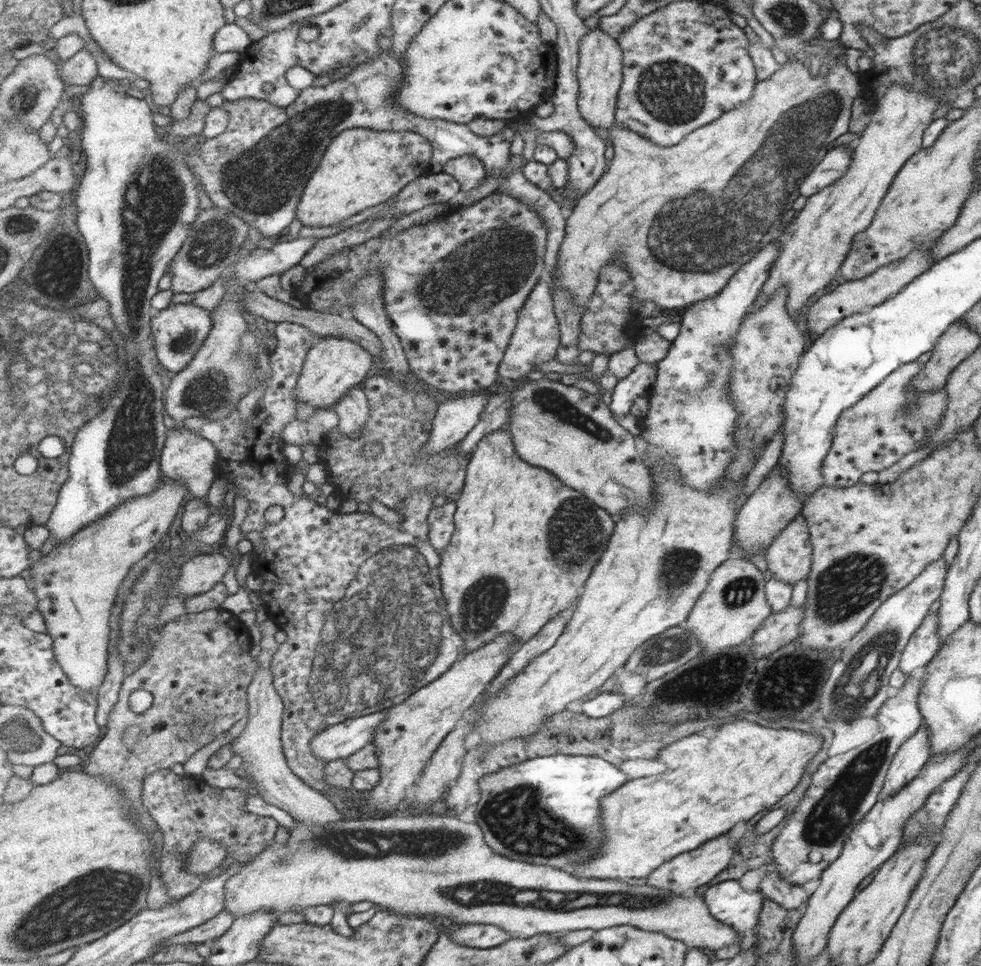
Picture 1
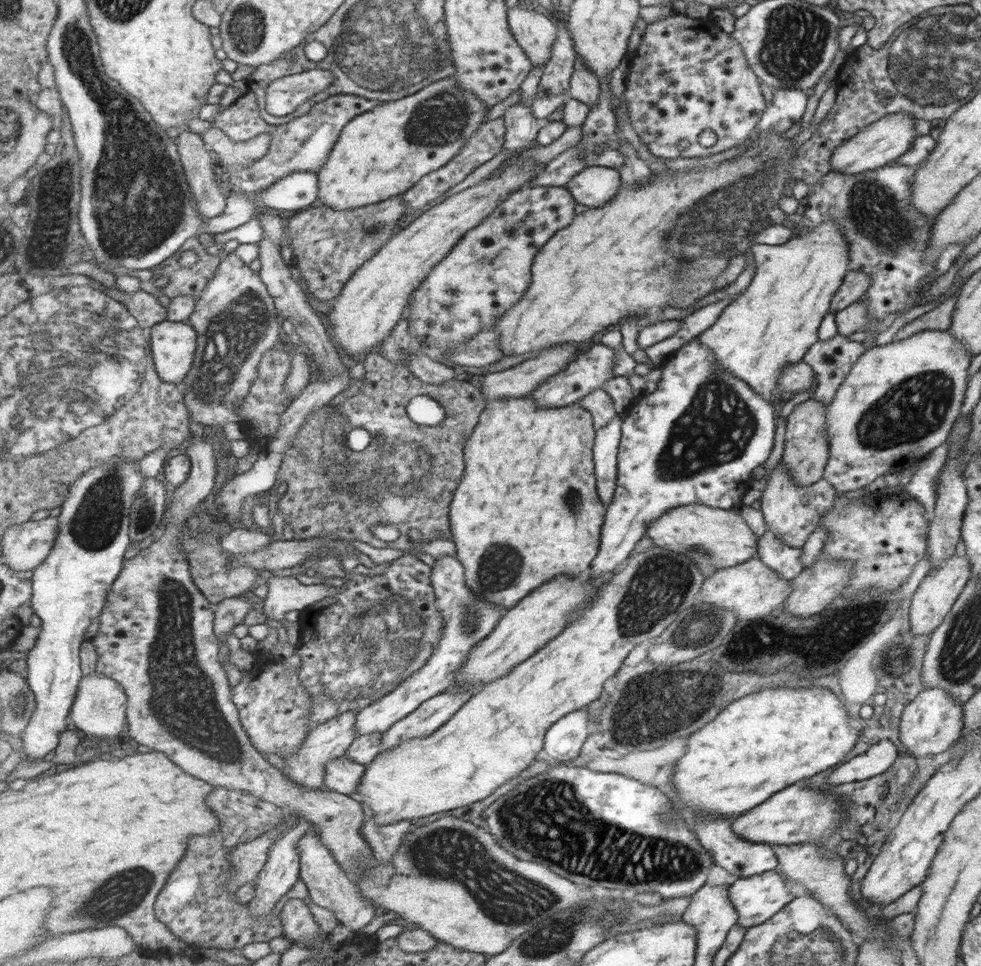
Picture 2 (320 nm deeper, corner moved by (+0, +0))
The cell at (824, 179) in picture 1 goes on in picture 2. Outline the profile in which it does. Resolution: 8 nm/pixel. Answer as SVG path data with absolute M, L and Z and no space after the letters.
M897 113L868 124L832 151L831 170L841 174L857 174L872 171L899 159L915 141L917 134L913 131L914 120L916 117L909 116L909 113Z

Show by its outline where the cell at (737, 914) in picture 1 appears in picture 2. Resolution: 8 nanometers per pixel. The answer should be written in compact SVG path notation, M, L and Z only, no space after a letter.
M774 871L735 878L728 886L728 897L739 918L736 923L746 929L772 919L781 906L794 900L785 882Z

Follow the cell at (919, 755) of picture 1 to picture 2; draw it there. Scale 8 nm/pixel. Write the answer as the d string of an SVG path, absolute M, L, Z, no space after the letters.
M941 688L917 693L901 712L898 737L904 751L915 758L947 751L962 736L962 704Z

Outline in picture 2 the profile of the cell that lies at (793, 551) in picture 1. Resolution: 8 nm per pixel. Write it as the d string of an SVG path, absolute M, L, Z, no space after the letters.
M779 463L767 476L765 488L758 499L759 510L762 512L766 531L771 532L779 542L787 544L788 547L799 549L805 544L809 534L819 526L821 517L832 507L836 497L836 489L824 478L804 487L798 485L789 476L785 466Z

